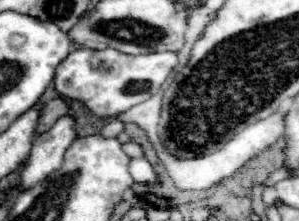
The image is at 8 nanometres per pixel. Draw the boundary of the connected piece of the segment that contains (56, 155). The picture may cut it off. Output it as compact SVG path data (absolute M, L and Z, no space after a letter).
M70 114L62 116L48 132L40 134L30 150L26 168L22 172L22 188L18 188L18 192L32 188L56 172L64 162L66 150L76 138L76 118Z

